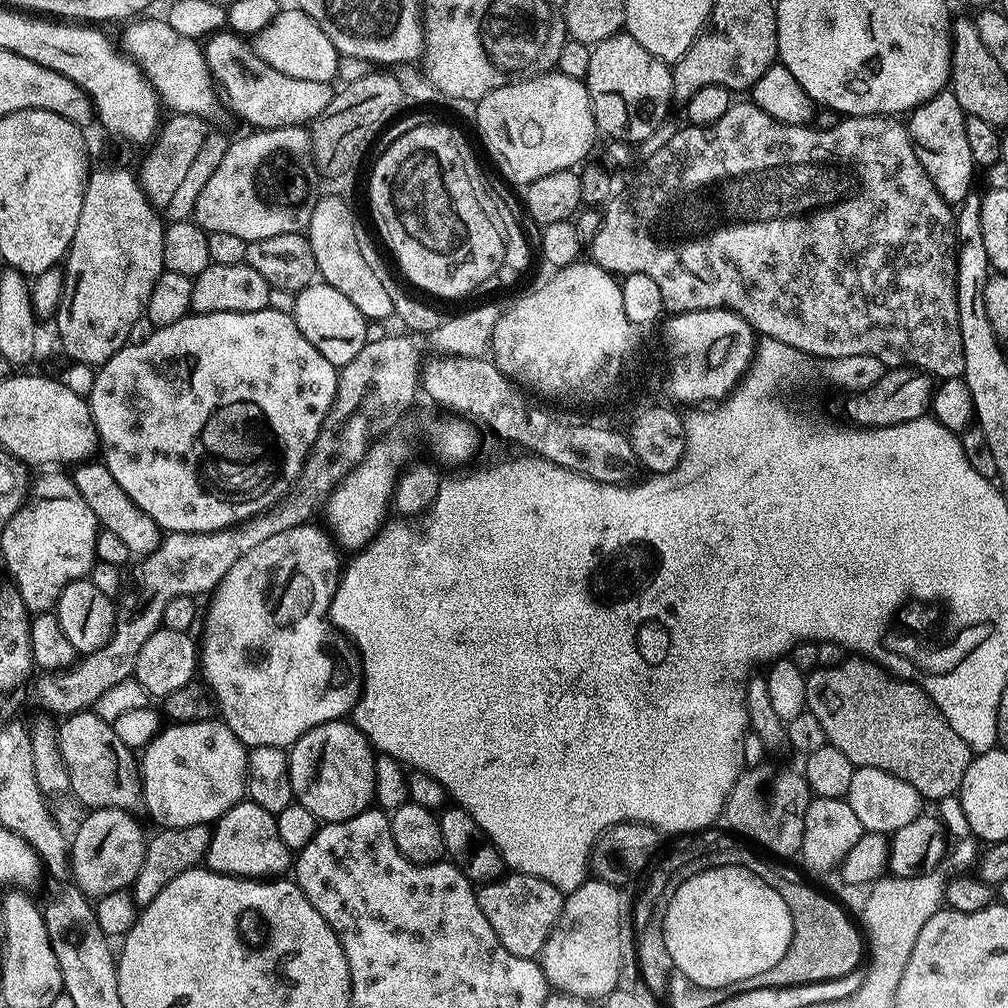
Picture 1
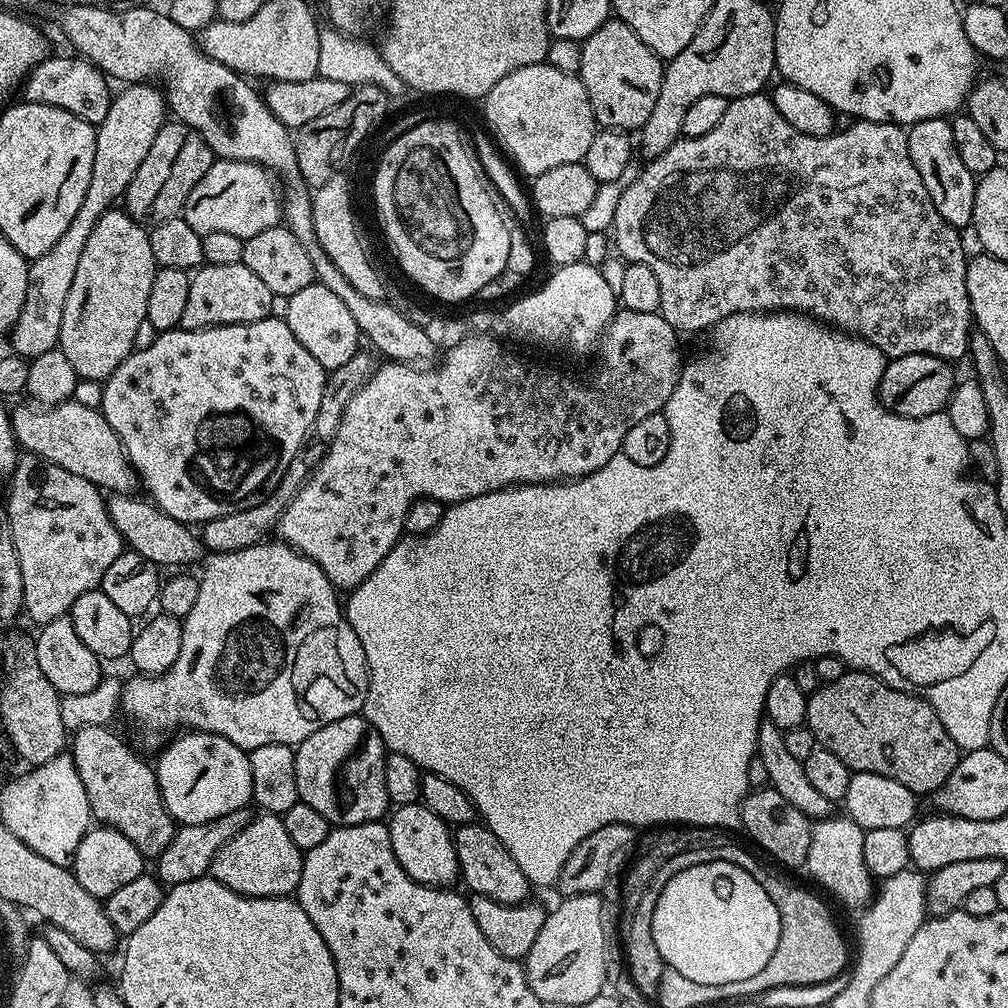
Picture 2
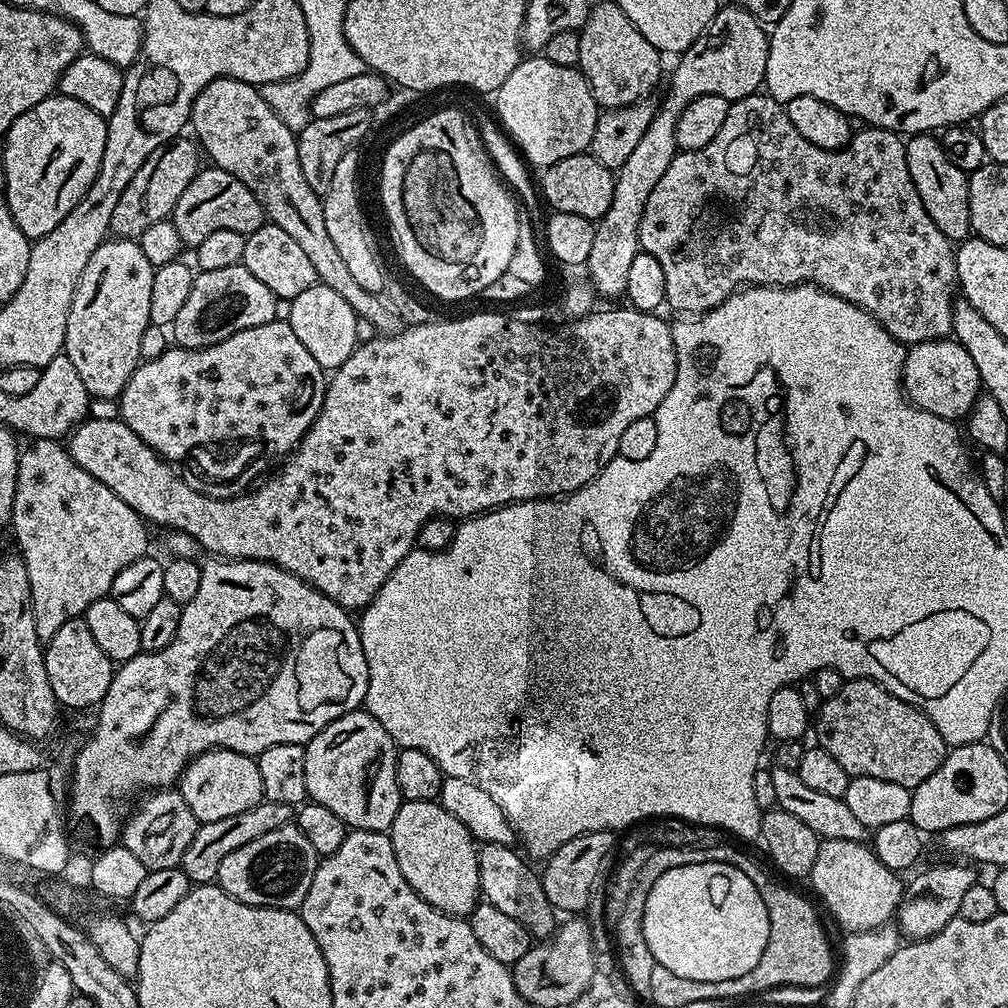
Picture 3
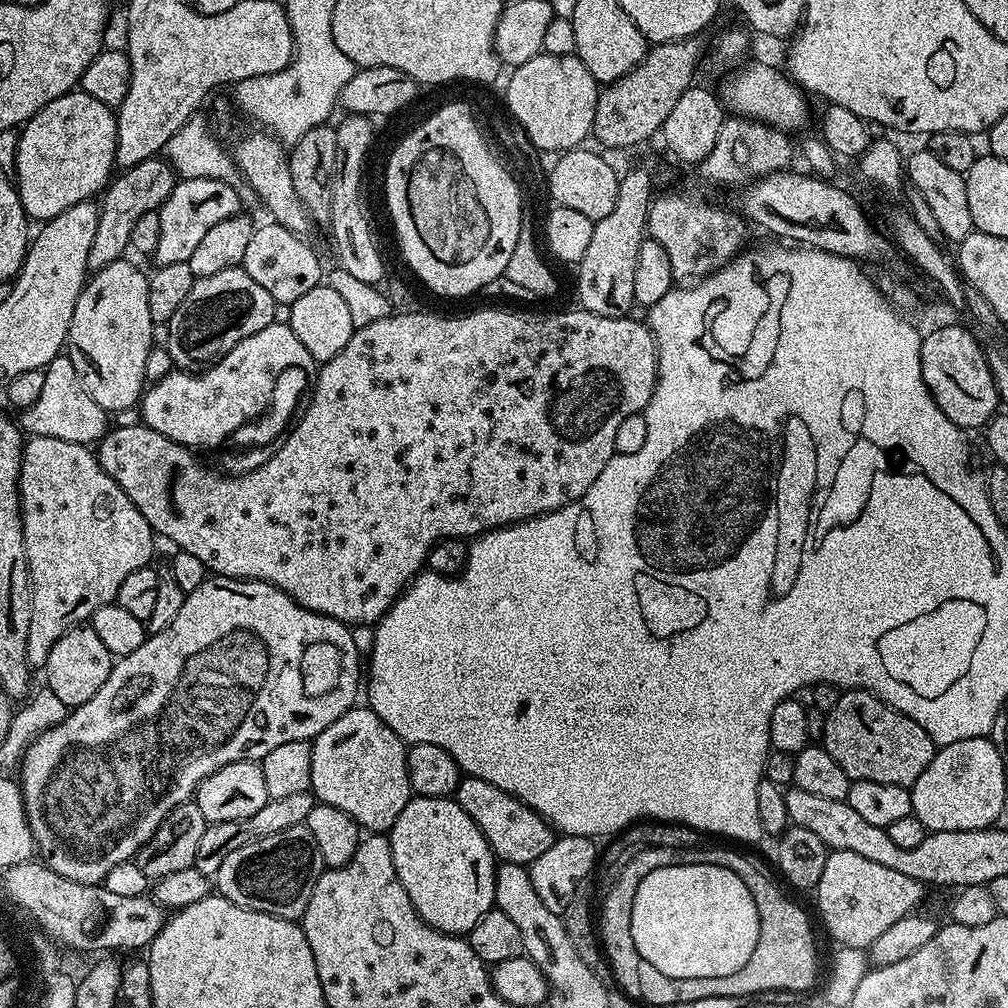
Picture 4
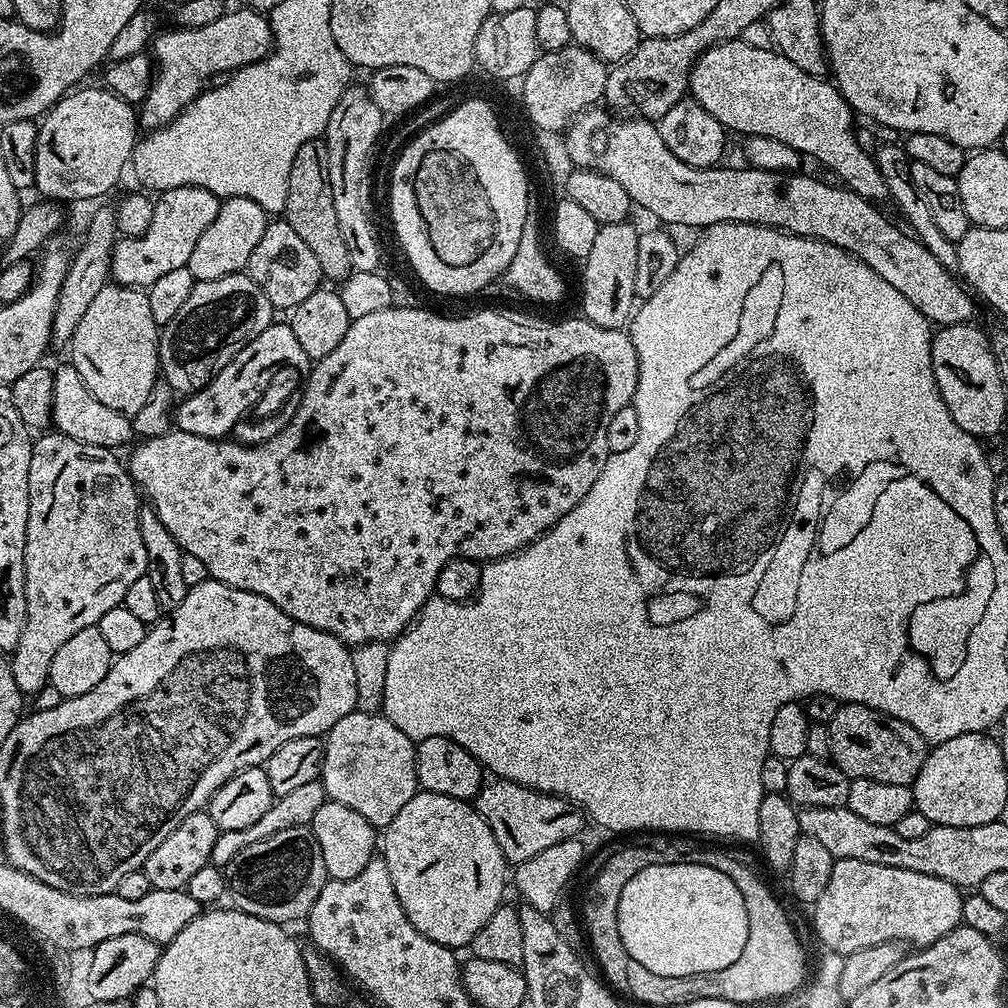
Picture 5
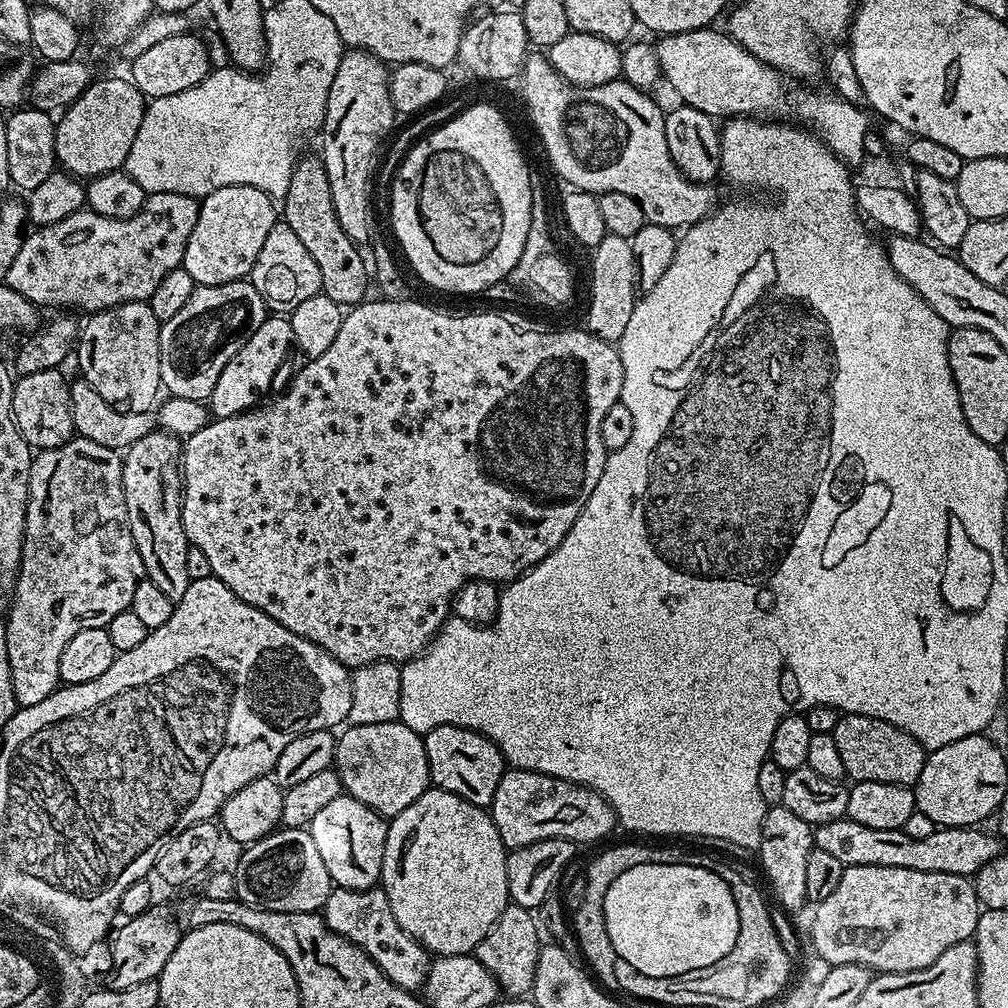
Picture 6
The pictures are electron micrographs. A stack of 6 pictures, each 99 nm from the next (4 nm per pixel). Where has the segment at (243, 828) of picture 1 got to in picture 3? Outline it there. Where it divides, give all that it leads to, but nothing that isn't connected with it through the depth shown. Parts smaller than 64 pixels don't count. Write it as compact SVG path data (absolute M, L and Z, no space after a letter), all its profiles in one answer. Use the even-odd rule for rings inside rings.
M291 823L278 830L270 830L270 834L262 834L262 838L254 838L254 842L246 842L246 846L238 846L234 854L226 854L216 867L215 883L243 904L296 910L306 898L310 882L314 882L317 863L314 846L310 846L306 834Z

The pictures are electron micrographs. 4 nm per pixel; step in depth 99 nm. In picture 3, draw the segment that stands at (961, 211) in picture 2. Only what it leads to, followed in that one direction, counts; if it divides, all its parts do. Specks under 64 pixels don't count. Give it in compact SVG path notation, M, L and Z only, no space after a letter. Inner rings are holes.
M913 135L905 143L904 149L906 166L910 166L910 178L914 178L918 198L922 198L922 206L926 206L926 214L930 214L934 226L938 226L938 230L942 230L942 234L946 234L946 238L950 241L969 239L972 232L968 193L969 173L958 170L958 166L954 166L954 162L946 158L946 150L942 150L940 141L935 135Z

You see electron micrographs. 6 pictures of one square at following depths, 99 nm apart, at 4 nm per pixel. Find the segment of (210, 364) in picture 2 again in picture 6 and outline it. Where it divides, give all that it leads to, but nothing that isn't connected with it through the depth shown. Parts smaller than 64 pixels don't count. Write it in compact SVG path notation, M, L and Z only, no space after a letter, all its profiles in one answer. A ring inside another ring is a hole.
M280 314L269 315L268 319L254 330L250 342L230 358L226 370L218 378L210 397L210 412L213 417L238 416L261 403L260 400L272 388L280 367L288 360L288 351L293 351L292 321Z

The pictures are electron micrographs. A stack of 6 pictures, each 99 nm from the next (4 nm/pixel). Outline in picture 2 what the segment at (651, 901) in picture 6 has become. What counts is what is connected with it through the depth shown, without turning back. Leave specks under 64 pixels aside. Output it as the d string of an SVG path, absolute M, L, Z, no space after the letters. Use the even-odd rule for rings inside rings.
M730 860L690 866L662 890L652 919L654 946L682 978L718 986L758 974L780 937L778 906L753 876Z

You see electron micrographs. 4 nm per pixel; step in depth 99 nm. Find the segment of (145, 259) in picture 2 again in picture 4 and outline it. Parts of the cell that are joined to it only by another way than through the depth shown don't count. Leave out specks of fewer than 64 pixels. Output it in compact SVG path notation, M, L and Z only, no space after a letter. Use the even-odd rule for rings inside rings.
M121 258L110 262L110 266L102 266L95 269L87 277L84 289L80 291L80 296L76 299L74 306L74 318L70 318L70 330L68 331L68 343L66 345L66 355L70 358L70 362L74 362L74 370L78 370L78 378L82 382L82 386L86 390L86 394L90 394L90 398L94 398L94 402L98 402L98 406L102 406L105 412L113 414L127 408L135 408L139 405L145 391L144 375L148 372L148 355L152 352L152 331L154 325L150 318L150 302L146 299L148 293L148 276L140 273L134 265L128 261L128 258Z

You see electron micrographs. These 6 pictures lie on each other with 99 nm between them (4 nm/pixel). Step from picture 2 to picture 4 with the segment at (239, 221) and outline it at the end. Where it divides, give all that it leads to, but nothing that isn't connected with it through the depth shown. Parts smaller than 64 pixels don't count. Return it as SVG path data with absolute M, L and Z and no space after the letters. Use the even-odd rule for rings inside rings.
M214 178L177 179L176 185L170 190L166 202L160 205L160 233L158 246L154 253L157 265L182 262L186 264L190 254L194 254L202 237L218 226L226 218L237 215L241 211L240 196L236 193L236 184L227 184L224 180Z

